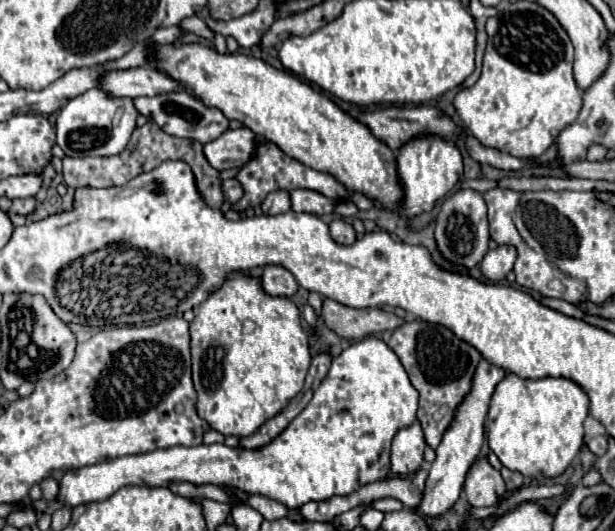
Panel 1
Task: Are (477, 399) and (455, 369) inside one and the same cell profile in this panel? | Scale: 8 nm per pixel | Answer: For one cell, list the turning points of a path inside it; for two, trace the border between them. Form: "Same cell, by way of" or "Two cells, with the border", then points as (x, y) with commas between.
Two cells, with the border (435, 450), (441, 444), (445, 431), (453, 423), (459, 405), (471, 392), (475, 371), (482, 358)

